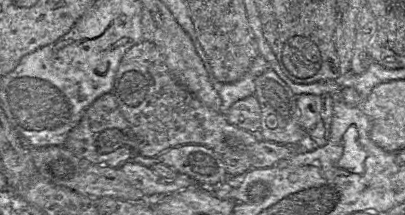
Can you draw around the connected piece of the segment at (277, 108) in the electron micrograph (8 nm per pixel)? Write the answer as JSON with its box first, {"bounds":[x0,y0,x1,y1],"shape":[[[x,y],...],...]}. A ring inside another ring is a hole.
{"bounds":[255,69,309,145],"shape":[[[267,69],[256,79],[255,96],[258,99],[262,114],[260,139],[282,145],[296,145],[308,138],[309,132],[299,122],[298,96],[274,69]]]}

